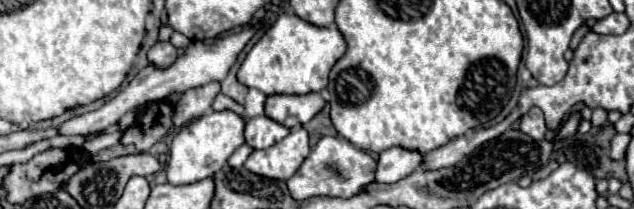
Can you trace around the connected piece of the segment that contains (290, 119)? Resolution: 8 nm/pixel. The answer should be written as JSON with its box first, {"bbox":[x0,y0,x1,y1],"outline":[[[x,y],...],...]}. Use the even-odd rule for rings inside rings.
{"bbox":[265,92,325,128],"outline":[[[309,92],[303,96],[297,94],[273,94],[265,100],[265,116],[287,126],[295,128],[309,122],[321,108],[325,106],[325,100],[317,92]]]}

